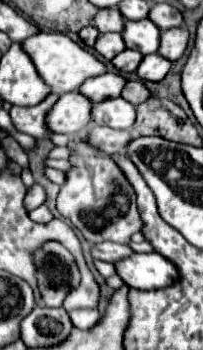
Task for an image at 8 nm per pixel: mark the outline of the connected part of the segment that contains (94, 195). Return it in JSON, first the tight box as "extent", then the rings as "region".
{"extent":[58,142,142,242],"region":[[[76,142],[76,152],[70,158],[74,168],[66,172],[66,184],[58,194],[58,212],[68,218],[88,242],[130,242],[134,232],[142,230],[142,218],[136,210],[136,194],[116,162],[84,142]]]}

